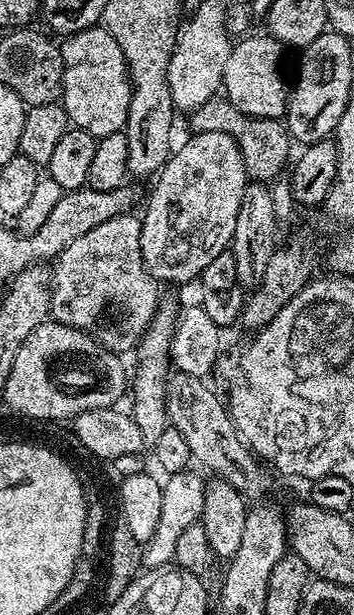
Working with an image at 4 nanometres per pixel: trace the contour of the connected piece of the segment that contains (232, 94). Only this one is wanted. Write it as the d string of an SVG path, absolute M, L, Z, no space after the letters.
M246 35L234 43L231 54L227 58L227 70L223 70L224 95L244 115L254 116L257 119L284 117L291 91L287 80L285 84L285 72L281 69L286 53L283 51L282 44L272 36L253 35Z

